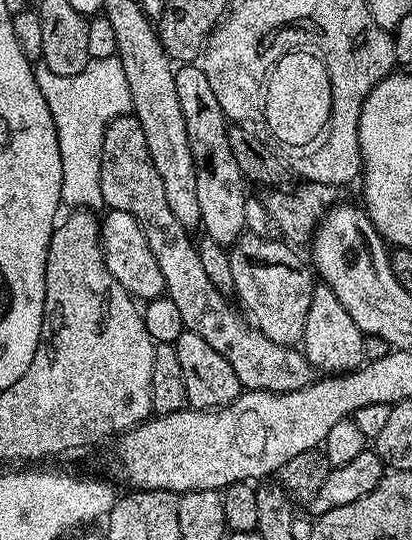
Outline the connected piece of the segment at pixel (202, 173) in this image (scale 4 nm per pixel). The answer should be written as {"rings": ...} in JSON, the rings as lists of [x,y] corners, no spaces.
{"rings":[[[181,66],[176,69],[177,89],[179,90],[179,106],[183,106],[183,118],[187,122],[187,138],[191,142],[191,154],[197,163],[197,189],[199,190],[200,227],[205,228],[204,235],[222,246],[232,246],[245,232],[243,206],[247,199],[245,186],[247,180],[241,175],[240,168],[231,152],[228,141],[227,114],[219,106],[219,98],[215,98],[215,90],[211,90],[211,82],[207,82],[207,74],[197,66]]]}

